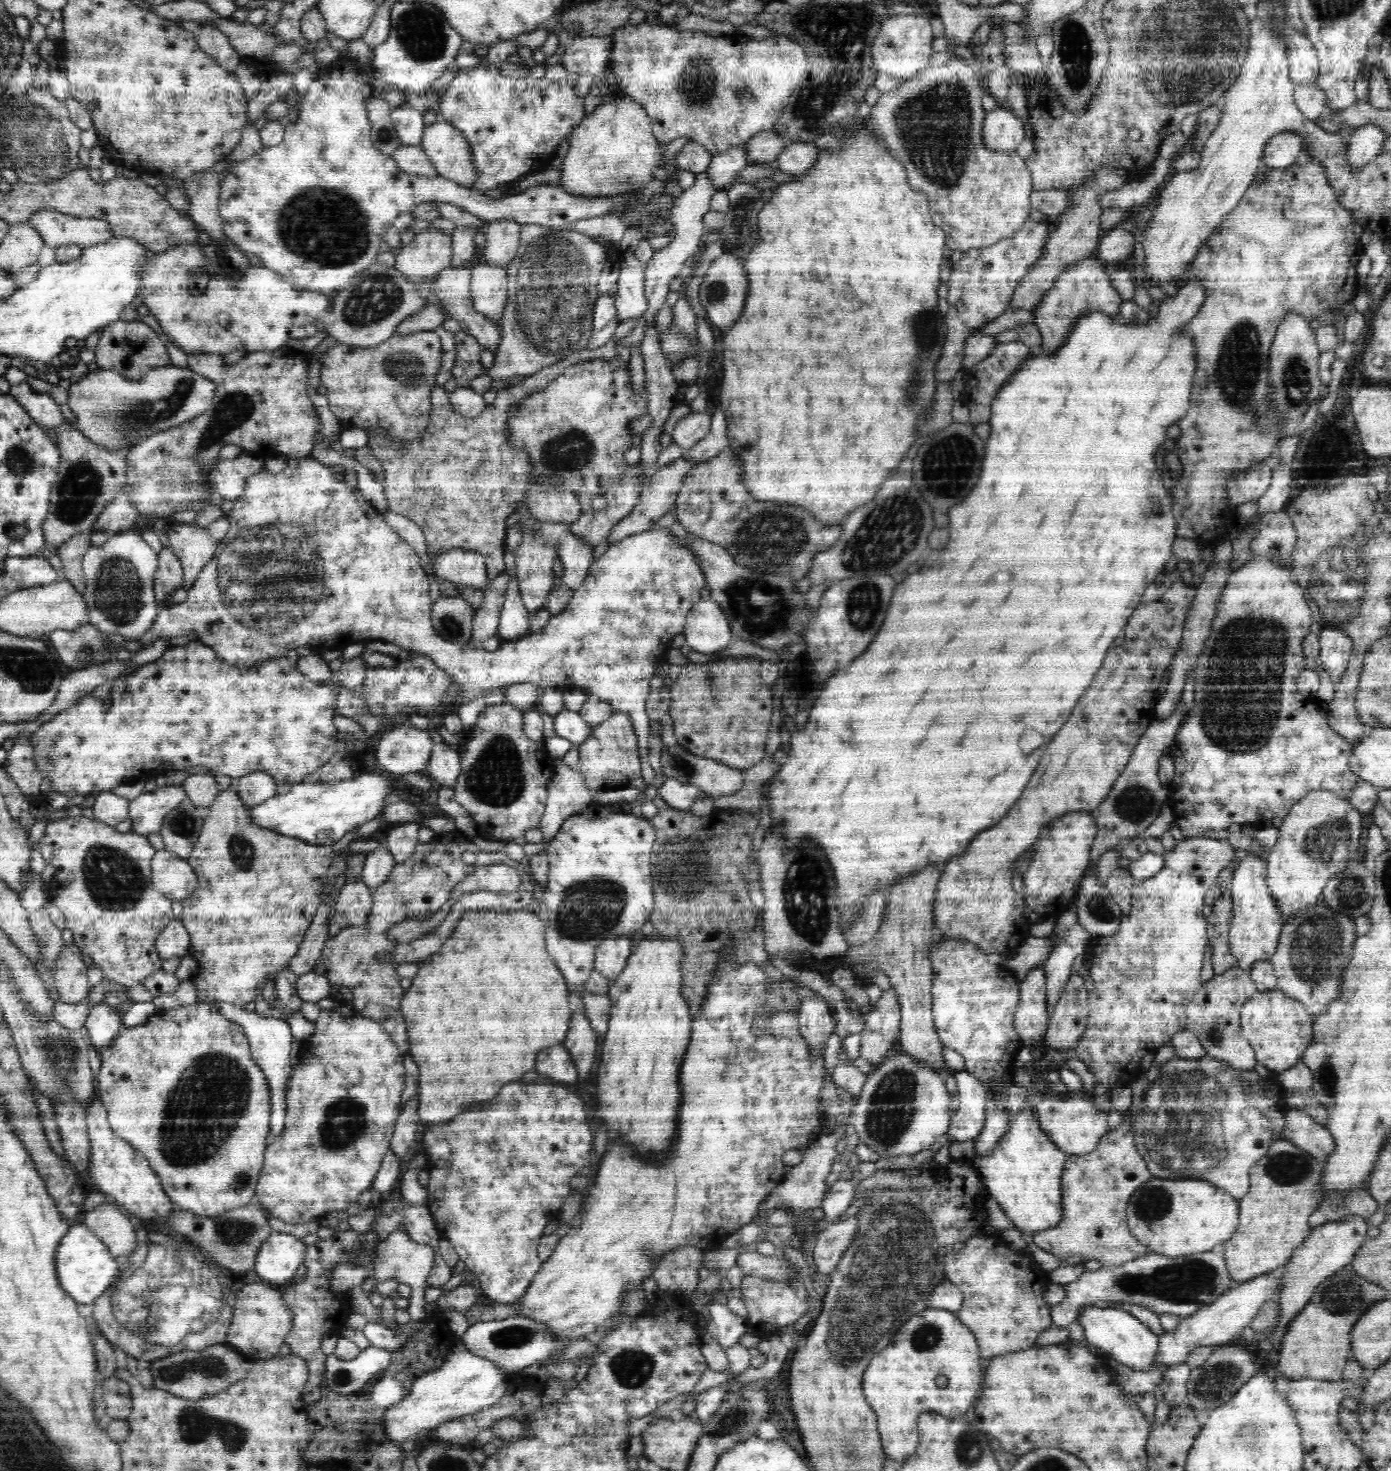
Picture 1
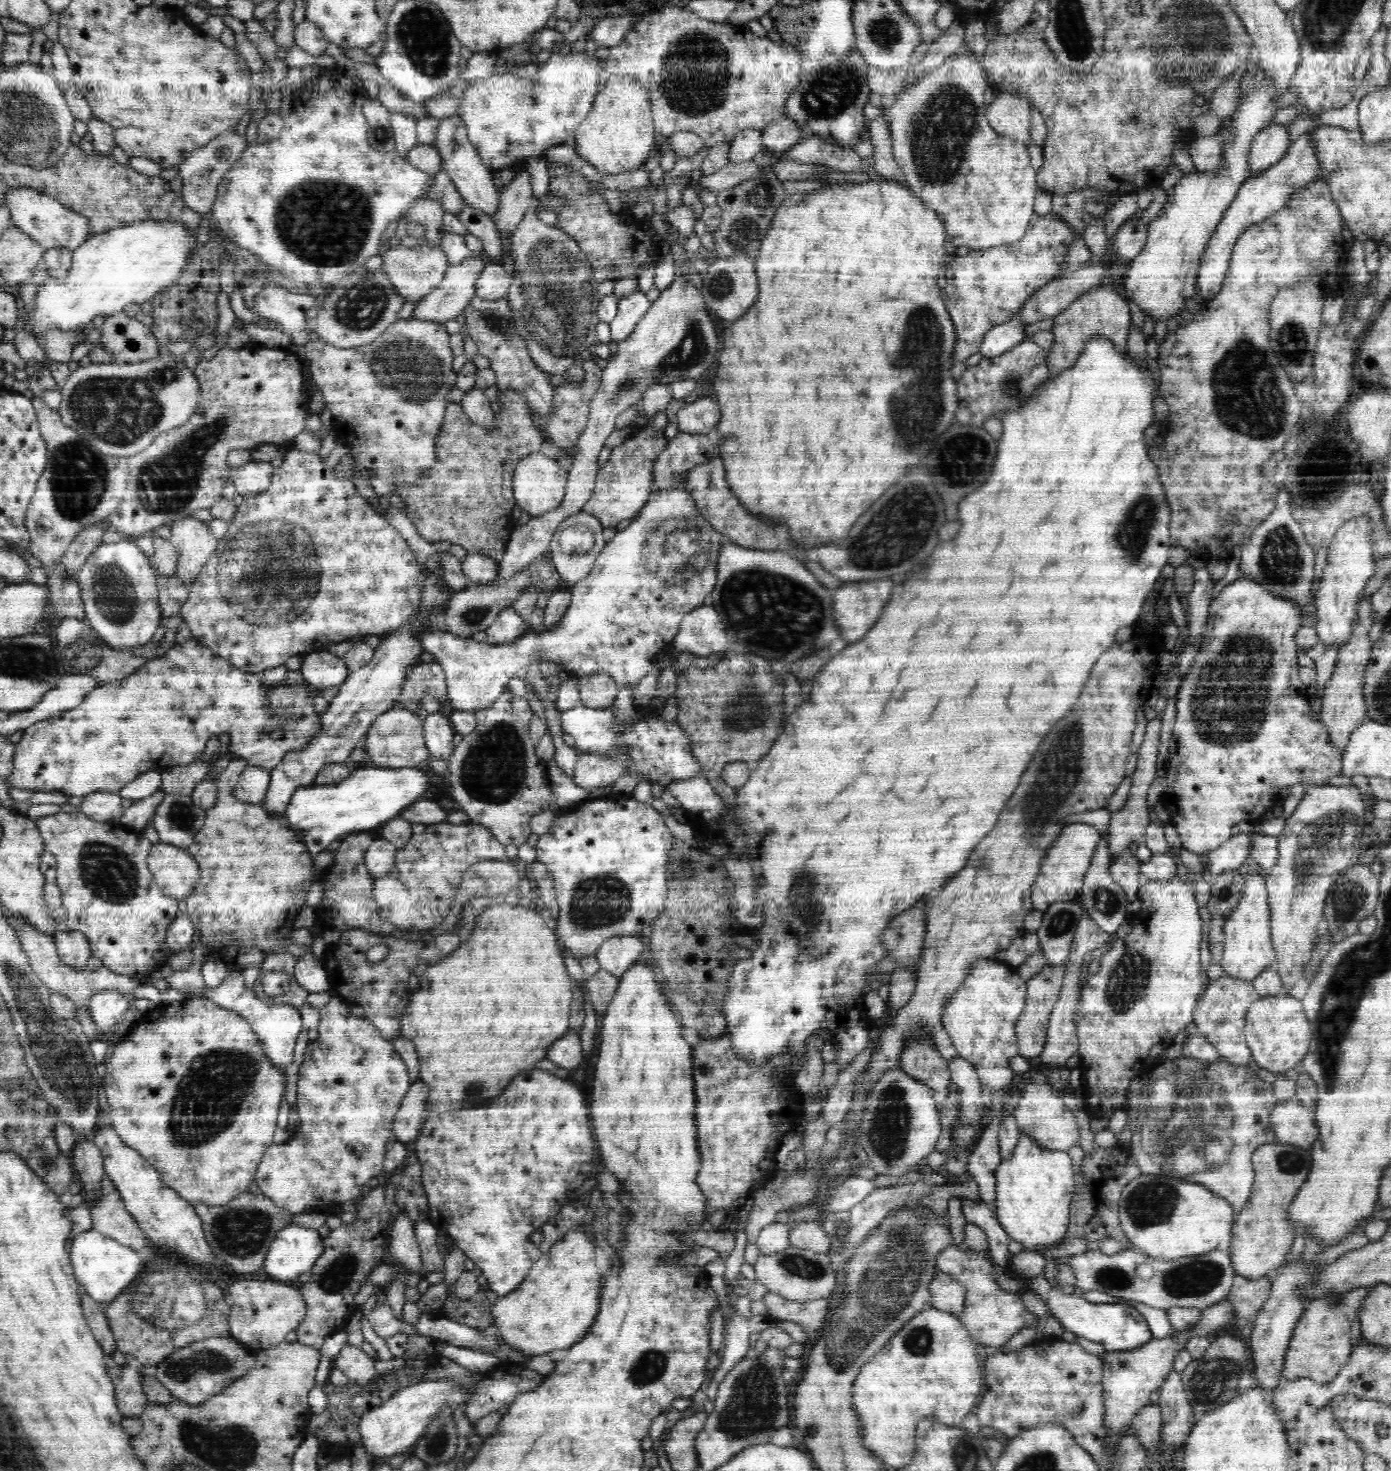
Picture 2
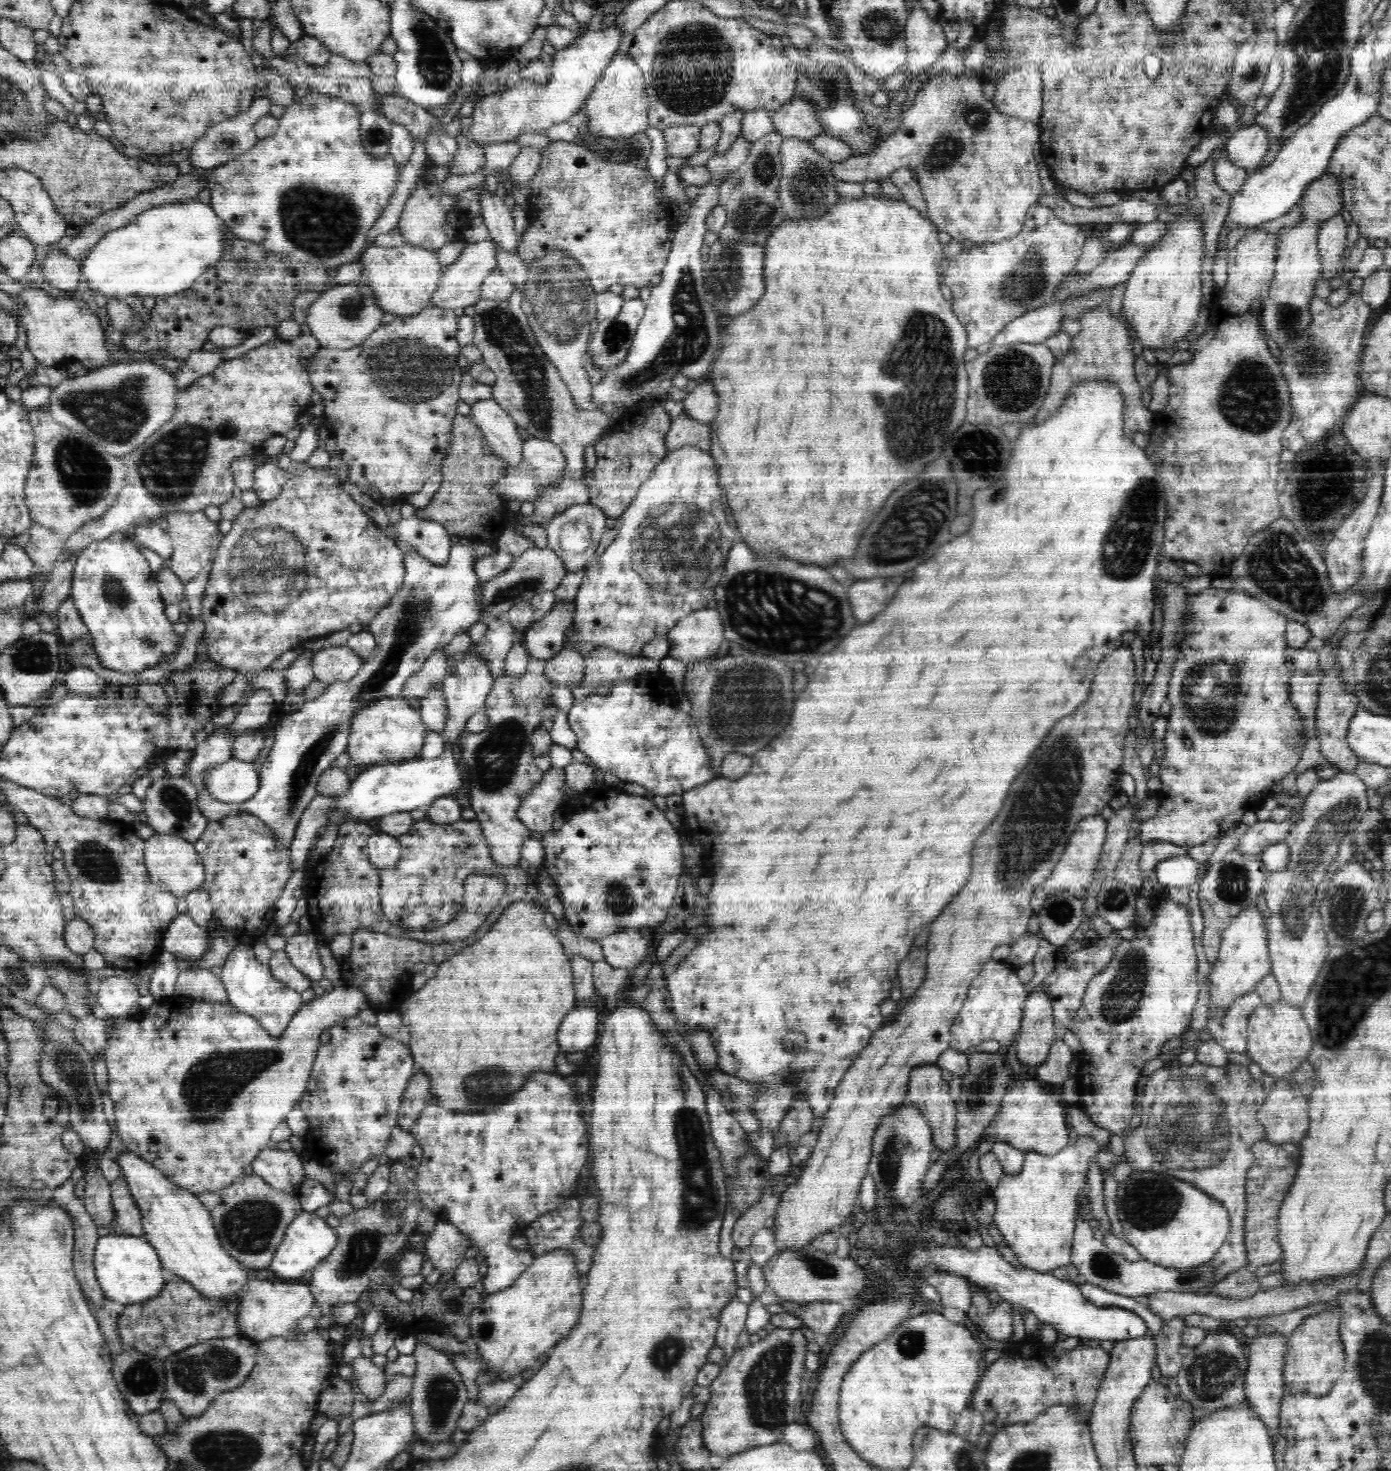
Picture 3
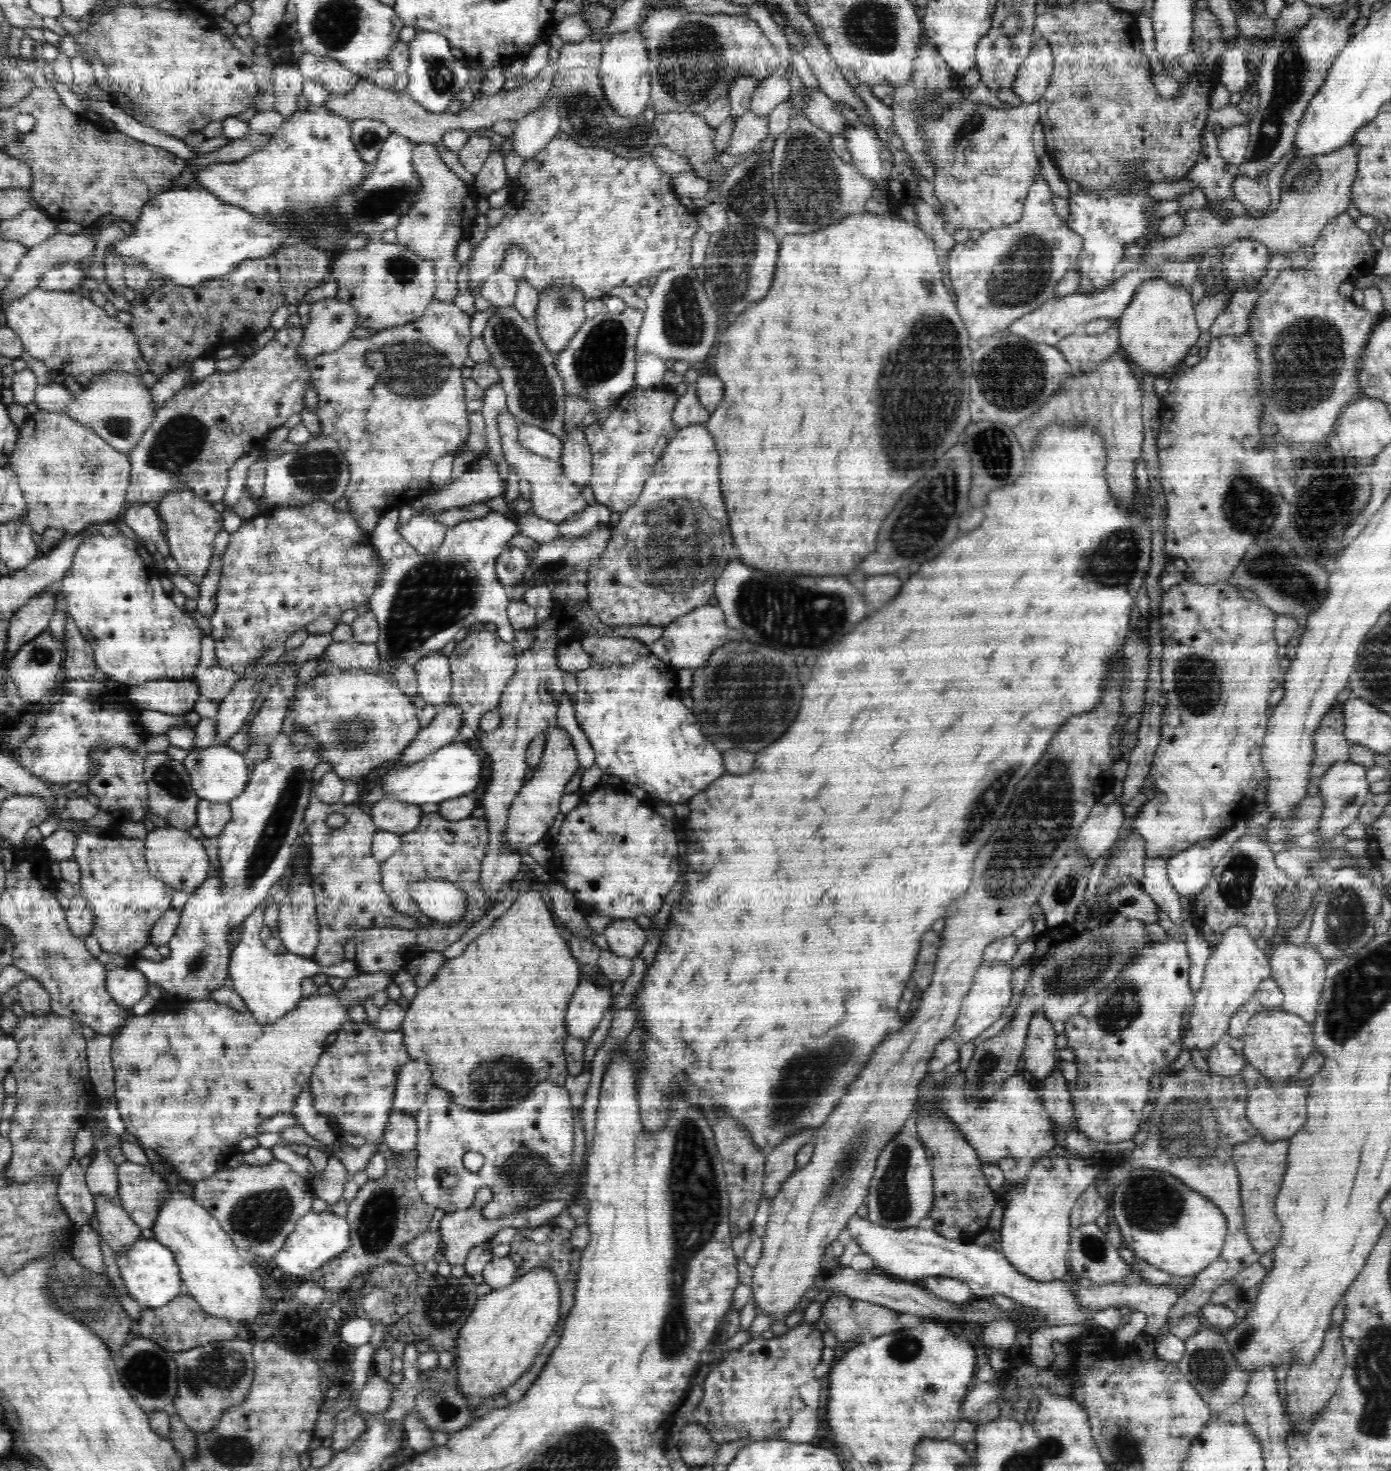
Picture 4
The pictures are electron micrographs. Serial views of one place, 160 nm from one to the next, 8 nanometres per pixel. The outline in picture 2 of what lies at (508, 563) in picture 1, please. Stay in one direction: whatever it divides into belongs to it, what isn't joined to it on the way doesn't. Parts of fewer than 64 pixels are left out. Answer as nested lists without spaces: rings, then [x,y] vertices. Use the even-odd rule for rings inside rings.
[[[508,606],[495,618],[493,624],[485,631],[486,642],[493,645],[514,643],[524,635],[528,624]]]

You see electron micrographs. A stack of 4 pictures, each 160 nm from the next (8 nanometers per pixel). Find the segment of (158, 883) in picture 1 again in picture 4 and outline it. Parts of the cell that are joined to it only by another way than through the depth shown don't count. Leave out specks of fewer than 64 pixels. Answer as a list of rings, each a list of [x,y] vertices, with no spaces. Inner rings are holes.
[[[156,827],[148,833],[145,842],[145,860],[151,876],[163,880],[176,891],[195,891],[210,875],[210,861],[202,838],[190,835],[189,830],[184,831],[174,827]]]

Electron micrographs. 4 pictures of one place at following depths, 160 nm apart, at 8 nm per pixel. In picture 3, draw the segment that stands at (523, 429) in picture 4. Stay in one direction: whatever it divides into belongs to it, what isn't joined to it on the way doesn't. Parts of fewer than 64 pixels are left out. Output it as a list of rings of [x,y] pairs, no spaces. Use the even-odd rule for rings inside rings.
[[[532,436],[528,438],[526,442],[523,442],[522,460],[519,465],[509,467],[507,473],[496,484],[492,484],[492,489],[506,502],[509,500],[534,501],[544,490],[542,486],[554,484],[568,475],[565,472],[565,456],[561,448],[549,440],[540,440]]]

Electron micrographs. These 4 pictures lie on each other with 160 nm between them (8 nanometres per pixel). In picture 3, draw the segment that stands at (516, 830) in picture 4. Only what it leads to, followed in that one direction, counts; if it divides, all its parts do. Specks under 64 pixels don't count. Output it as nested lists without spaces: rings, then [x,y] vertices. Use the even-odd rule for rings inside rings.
[[[551,768],[542,773],[540,781],[521,798],[516,808],[517,820],[530,831],[543,834],[552,831],[554,812],[560,808],[566,786],[564,768]]]

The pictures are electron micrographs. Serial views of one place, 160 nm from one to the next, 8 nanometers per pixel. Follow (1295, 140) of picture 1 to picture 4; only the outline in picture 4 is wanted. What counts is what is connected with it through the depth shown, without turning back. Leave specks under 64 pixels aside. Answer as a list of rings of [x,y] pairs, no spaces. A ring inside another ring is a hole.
[[[1241,125],[1224,129],[1223,134],[1215,138],[1218,146],[1219,156],[1228,165],[1238,165],[1244,161],[1246,149],[1250,146],[1249,126]]]

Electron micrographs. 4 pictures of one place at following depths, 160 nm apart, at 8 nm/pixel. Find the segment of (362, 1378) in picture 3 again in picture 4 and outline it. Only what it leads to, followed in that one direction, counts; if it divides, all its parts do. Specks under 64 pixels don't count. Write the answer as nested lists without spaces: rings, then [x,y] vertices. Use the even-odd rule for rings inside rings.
[[[374,1374],[368,1377],[356,1401],[357,1410],[375,1416],[383,1413],[391,1402],[390,1389],[391,1385],[380,1375]]]

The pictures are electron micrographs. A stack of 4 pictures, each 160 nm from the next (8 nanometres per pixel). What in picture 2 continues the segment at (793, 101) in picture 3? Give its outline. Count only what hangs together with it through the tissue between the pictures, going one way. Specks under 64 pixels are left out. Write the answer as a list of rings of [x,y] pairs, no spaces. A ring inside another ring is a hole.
[[[782,116],[778,121],[768,124],[763,129],[762,147],[763,150],[773,152],[772,155],[783,157],[788,149],[803,139],[804,135],[796,123]]]

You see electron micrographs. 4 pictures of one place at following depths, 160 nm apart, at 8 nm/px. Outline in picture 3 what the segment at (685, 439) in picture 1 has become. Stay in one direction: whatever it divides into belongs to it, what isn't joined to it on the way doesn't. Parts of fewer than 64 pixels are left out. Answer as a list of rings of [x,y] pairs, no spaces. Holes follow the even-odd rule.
[[[712,384],[698,385],[687,394],[683,402],[683,412],[698,422],[712,422],[718,412],[718,396]]]

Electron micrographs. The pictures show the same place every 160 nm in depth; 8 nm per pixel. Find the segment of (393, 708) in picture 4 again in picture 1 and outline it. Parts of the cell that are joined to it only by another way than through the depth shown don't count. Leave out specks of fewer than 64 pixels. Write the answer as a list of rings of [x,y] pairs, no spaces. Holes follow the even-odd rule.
[[[412,726],[394,728],[378,739],[380,742],[374,756],[377,766],[399,775],[424,769],[434,746],[427,730],[418,730]]]

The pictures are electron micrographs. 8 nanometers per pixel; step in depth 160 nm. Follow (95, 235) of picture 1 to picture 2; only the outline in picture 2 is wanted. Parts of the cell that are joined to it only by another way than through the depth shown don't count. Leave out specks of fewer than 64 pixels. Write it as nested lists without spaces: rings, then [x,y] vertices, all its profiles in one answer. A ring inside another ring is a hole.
[[[12,186],[4,194],[6,206],[11,210],[12,222],[44,250],[63,247],[76,250],[89,238],[87,220],[84,216],[68,210],[59,200],[40,193],[29,186]]]

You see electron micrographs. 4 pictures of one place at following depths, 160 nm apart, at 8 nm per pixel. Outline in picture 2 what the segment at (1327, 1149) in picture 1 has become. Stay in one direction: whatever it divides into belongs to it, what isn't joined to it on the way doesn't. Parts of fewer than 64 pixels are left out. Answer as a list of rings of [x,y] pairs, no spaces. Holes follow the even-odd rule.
[[[1296,1097],[1276,1104],[1269,1114],[1269,1124],[1277,1143],[1312,1150],[1318,1138],[1314,1110],[1302,1105]]]

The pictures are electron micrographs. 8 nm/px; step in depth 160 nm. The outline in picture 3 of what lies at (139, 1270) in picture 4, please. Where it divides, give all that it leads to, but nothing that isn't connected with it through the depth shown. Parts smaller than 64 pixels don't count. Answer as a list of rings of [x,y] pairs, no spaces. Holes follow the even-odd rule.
[[[102,1232],[95,1246],[93,1263],[100,1288],[108,1300],[120,1306],[162,1296],[166,1284],[160,1274],[159,1253],[145,1236],[116,1235]]]

